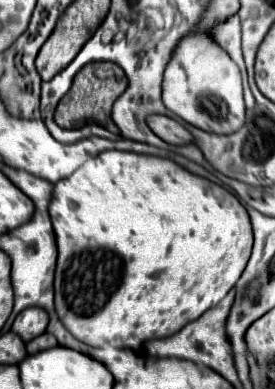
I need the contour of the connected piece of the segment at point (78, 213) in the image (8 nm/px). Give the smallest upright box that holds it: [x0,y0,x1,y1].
[48,151,252,349]

